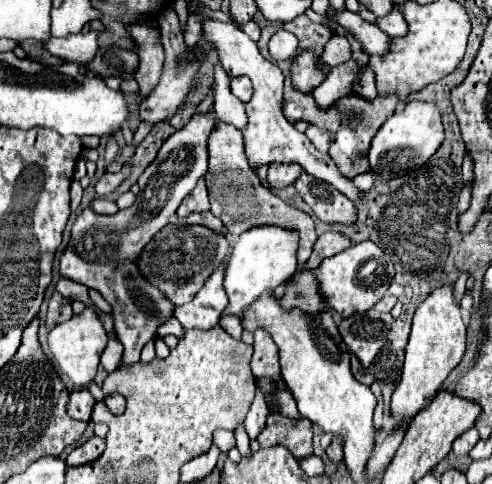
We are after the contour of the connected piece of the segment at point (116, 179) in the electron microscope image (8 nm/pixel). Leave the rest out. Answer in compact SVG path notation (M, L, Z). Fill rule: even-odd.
M104 173L98 183L96 183L96 193L98 195L108 195L118 189L118 185L124 181L124 173Z

